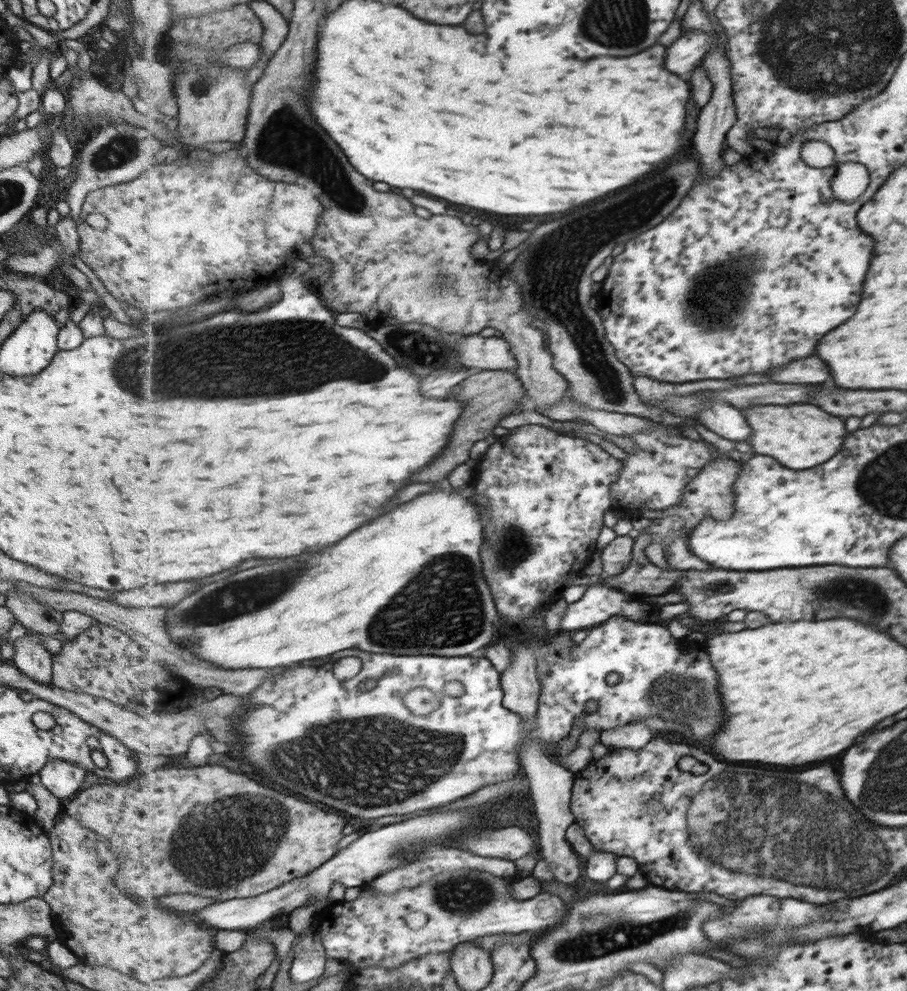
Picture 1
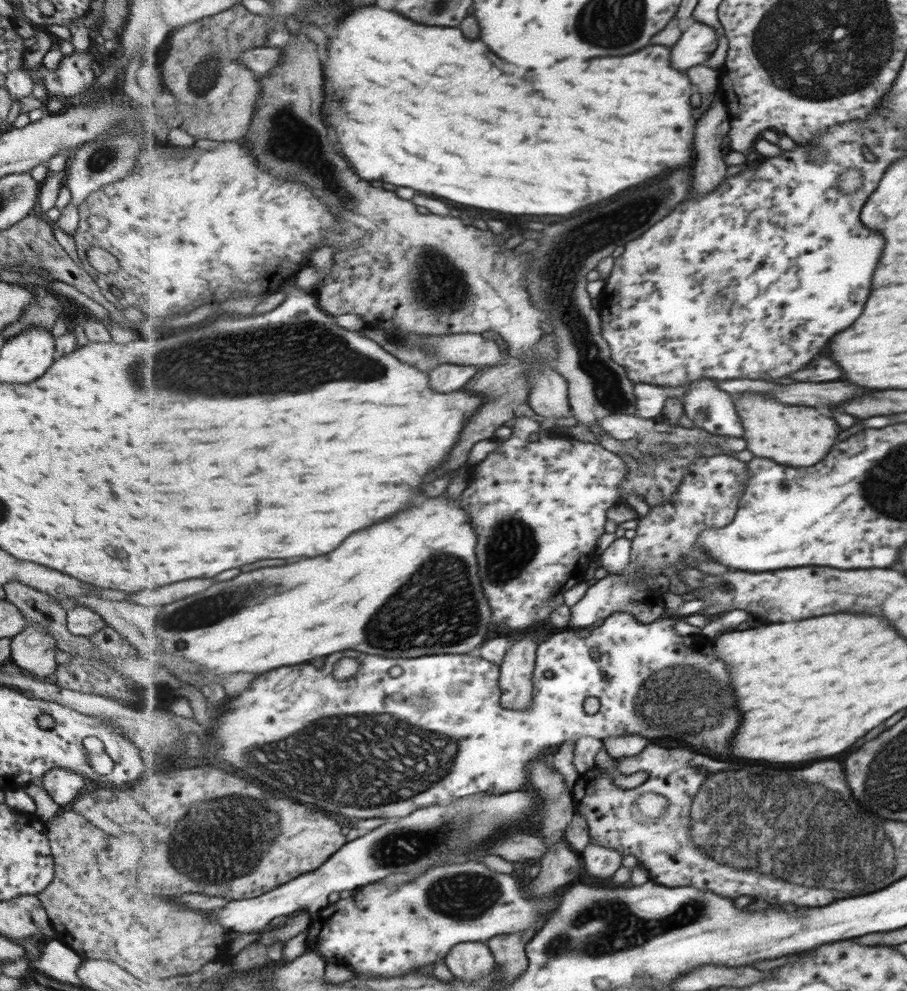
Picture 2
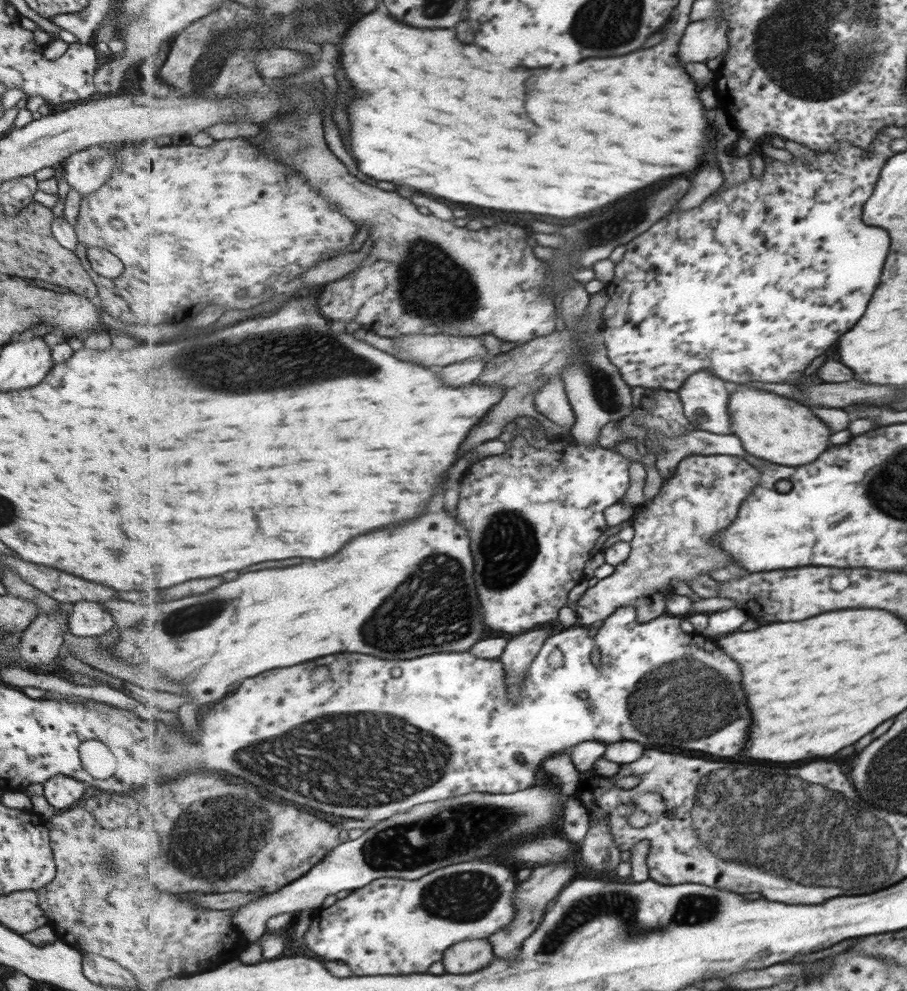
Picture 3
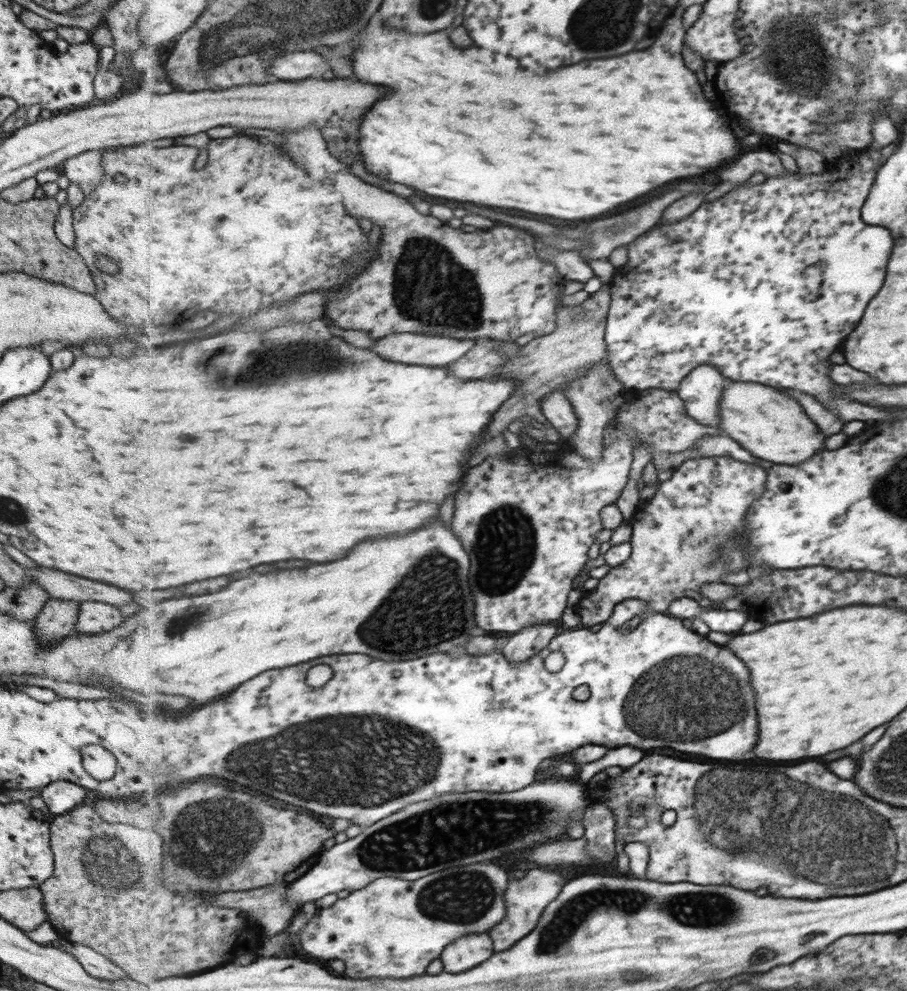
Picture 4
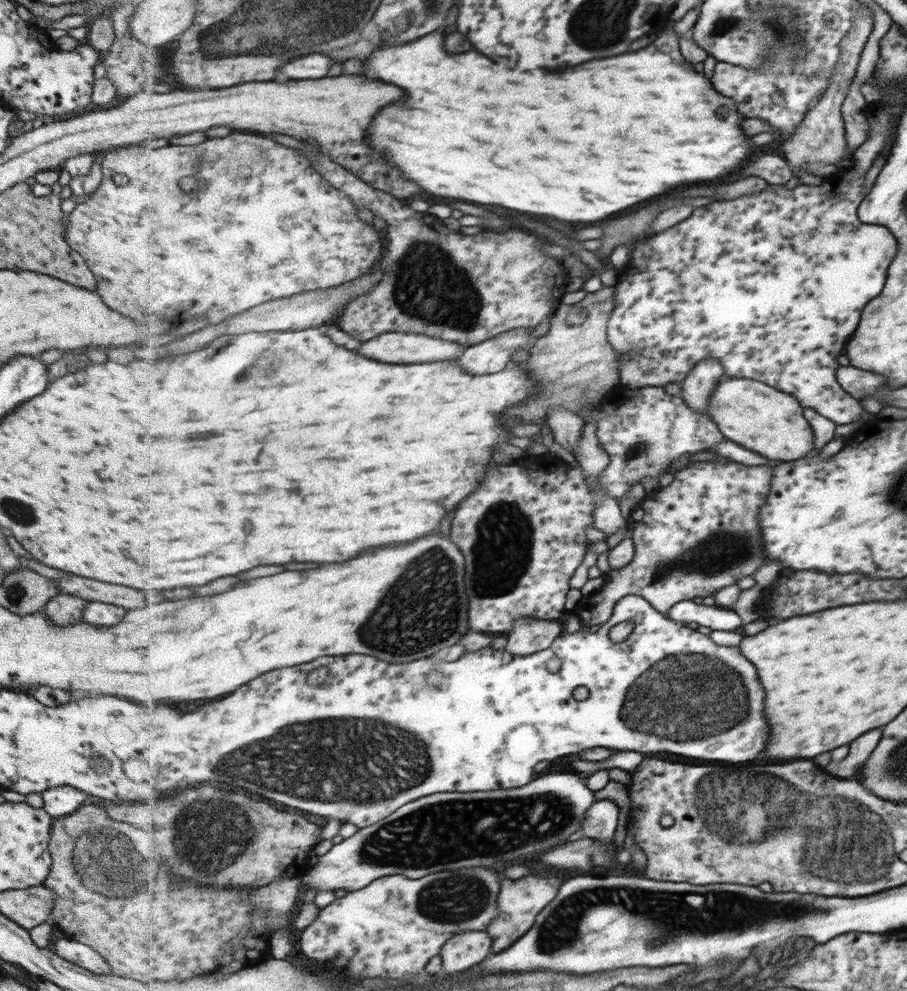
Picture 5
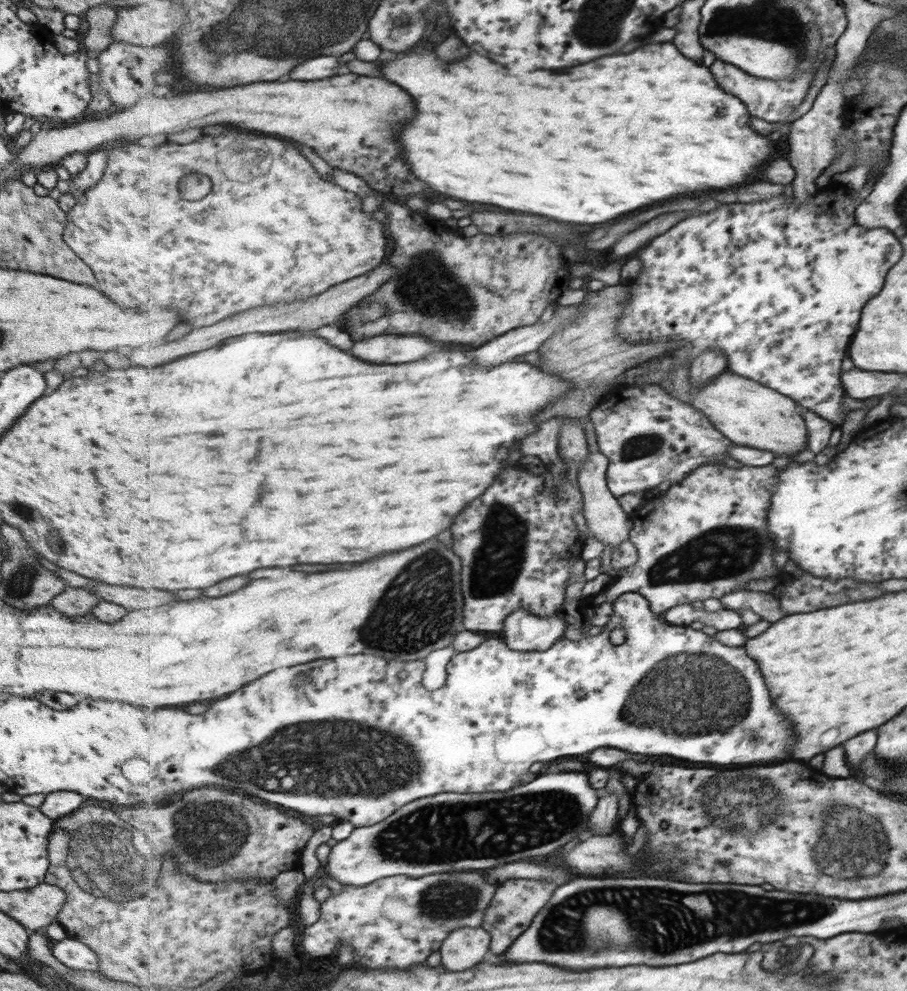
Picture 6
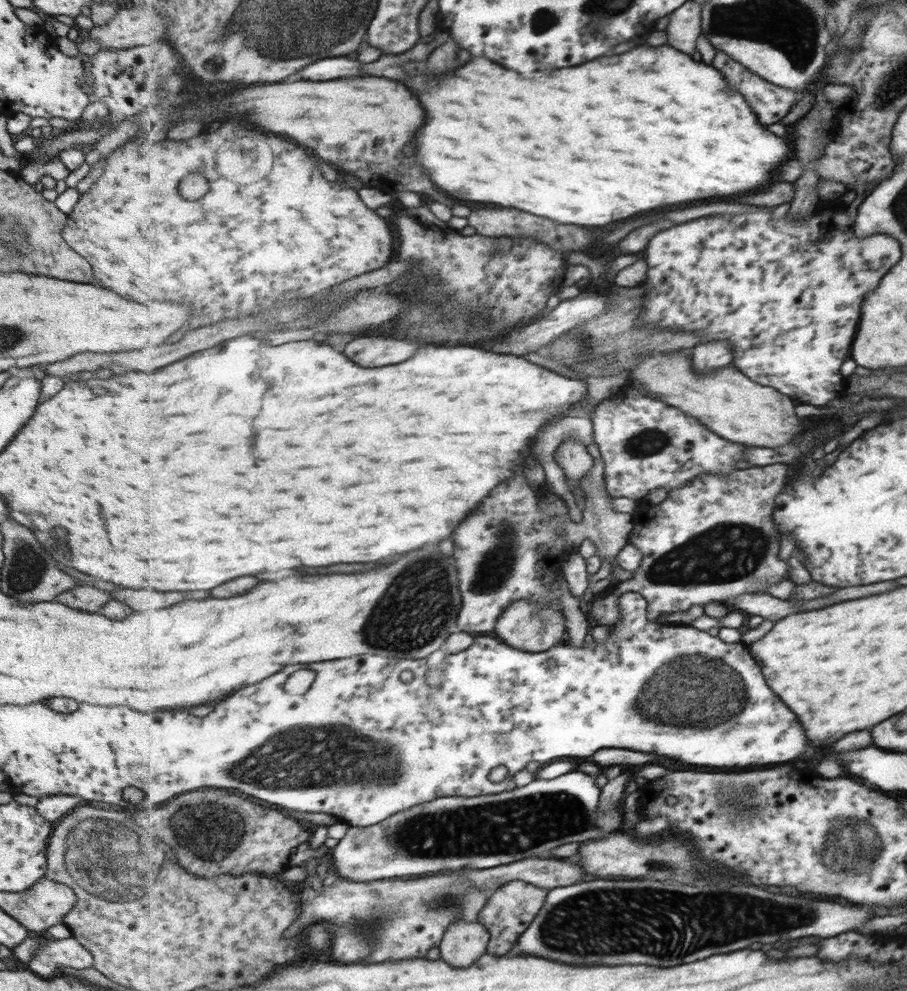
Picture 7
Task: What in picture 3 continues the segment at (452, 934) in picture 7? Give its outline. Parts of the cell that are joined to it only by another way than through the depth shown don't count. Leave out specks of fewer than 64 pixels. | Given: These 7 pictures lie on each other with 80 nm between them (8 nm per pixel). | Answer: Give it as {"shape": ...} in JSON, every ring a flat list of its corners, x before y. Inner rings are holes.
{"shape":[[489,938,462,941,446,951,443,960,446,972,451,974,474,974,480,972,497,957]]}

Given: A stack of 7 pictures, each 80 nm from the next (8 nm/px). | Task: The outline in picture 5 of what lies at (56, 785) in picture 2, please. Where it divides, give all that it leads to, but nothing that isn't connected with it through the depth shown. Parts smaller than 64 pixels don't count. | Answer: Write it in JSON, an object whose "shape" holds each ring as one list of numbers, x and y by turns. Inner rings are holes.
{"shape":[[55,786,41,793,43,809,56,819,72,814,86,800,86,793,72,786]]}

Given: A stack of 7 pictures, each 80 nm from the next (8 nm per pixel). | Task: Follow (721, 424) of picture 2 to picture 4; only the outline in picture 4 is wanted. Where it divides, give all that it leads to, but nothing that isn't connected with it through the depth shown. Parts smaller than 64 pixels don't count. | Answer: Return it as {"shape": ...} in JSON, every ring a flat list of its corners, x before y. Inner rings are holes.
{"shape":[[700,366,690,374,690,378,685,378,682,388,678,391,681,397,685,399,689,413,697,418,702,424,714,424,720,426,720,402,724,396,726,388,726,376,716,368,716,366]]}

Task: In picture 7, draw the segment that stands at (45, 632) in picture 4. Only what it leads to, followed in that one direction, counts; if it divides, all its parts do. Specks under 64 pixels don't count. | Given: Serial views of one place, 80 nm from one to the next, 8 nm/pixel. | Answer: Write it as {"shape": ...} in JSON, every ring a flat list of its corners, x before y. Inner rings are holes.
{"shape":[[84,584,59,594,56,601,67,604,69,607,74,607,76,610,96,613,112,598,110,588,108,588,108,592,104,592,100,585]]}

